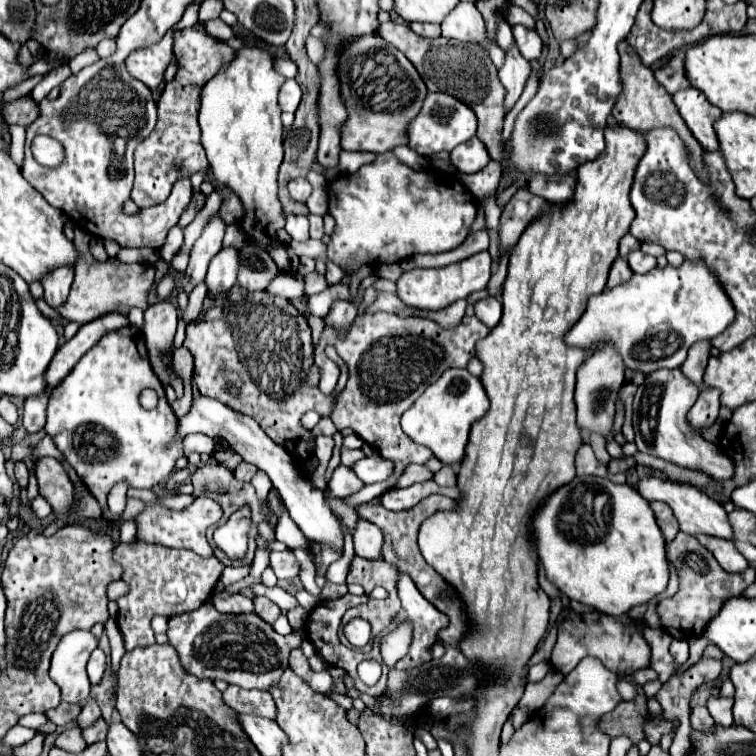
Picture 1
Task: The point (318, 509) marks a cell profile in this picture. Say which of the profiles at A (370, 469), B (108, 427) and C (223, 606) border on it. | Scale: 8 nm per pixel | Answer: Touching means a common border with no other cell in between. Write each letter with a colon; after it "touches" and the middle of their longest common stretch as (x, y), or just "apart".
A: apart
B: touches (178, 430)
C: apart

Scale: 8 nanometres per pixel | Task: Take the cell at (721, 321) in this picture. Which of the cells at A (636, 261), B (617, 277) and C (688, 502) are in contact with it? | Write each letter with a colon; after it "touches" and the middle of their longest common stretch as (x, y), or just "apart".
A: touches (645, 272)
B: touches (621, 283)
C: apart

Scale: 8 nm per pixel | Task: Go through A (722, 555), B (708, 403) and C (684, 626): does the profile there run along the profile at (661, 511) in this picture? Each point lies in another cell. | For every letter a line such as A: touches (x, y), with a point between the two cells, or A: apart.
A: apart
B: apart
C: touches (674, 538)

